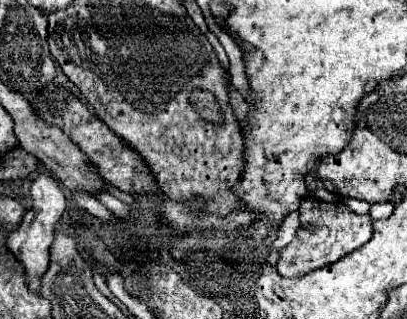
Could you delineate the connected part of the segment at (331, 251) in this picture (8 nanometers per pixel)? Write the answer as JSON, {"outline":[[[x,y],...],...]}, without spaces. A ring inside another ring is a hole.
{"outline":[[[303,197],[297,211],[301,213],[299,215],[301,227],[297,229],[295,241],[291,243],[291,247],[295,247],[295,257],[293,259],[287,259],[287,257],[279,259],[277,271],[281,277],[301,277],[313,269],[321,269],[325,265],[331,265],[331,263],[339,261],[341,257],[349,255],[351,251],[359,249],[361,245],[365,245],[373,235],[373,229],[371,229],[373,219],[369,215],[359,215],[359,213],[351,211],[343,203],[325,203],[315,197]],[[303,223],[313,223],[313,225],[317,225],[317,229],[307,231],[307,229],[303,229]]]}

